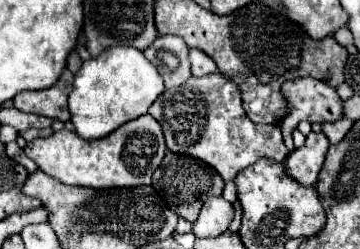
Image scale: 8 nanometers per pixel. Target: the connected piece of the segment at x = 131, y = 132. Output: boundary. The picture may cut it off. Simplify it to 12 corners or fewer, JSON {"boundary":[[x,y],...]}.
{"boundary":[[147,113],[85,141],[27,143],[43,173],[93,189],[151,183],[165,155]]}

